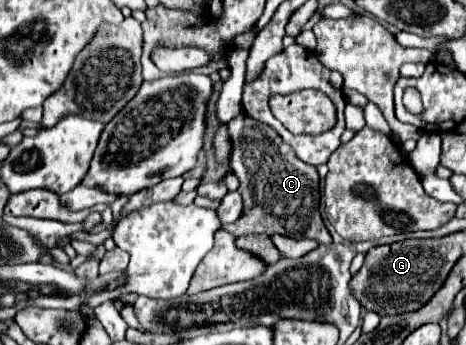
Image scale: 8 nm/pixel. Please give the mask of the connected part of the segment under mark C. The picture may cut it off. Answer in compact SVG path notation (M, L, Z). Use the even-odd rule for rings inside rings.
M239 114L227 122L227 132L231 138L229 164L233 174L241 180L239 192L243 196L243 218L233 224L223 224L223 230L233 232L233 236L243 234L281 234L287 238L313 238L321 244L331 244L331 234L327 232L323 218L319 214L319 174L315 166L303 164L293 148L283 142L283 138L267 124Z

